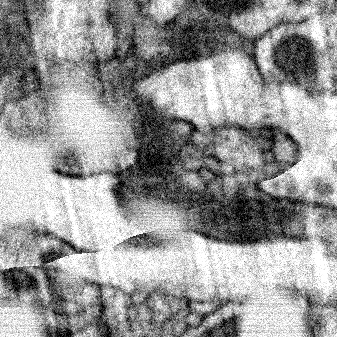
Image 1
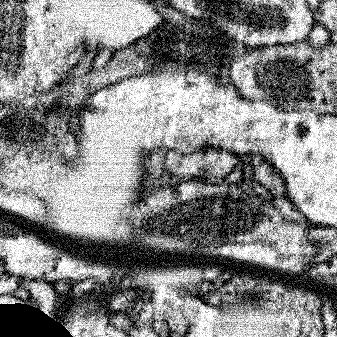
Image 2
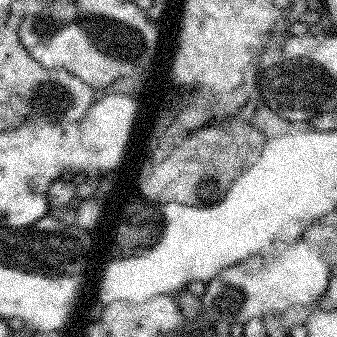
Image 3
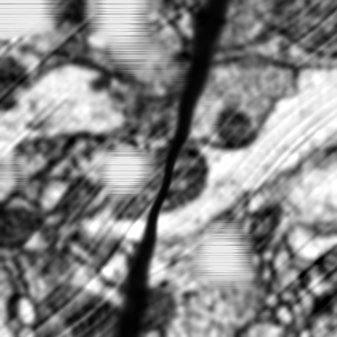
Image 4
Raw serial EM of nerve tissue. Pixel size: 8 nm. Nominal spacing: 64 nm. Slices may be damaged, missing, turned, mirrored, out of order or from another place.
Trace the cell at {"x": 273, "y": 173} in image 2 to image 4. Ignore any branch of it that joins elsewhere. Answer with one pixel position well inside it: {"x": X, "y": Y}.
{"x": 29, "y": 165}

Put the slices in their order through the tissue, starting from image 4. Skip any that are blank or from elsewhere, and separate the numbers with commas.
4, 3, 1, 2

